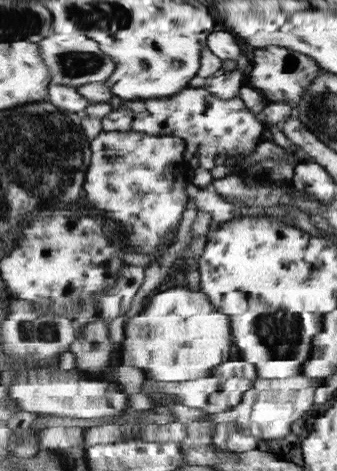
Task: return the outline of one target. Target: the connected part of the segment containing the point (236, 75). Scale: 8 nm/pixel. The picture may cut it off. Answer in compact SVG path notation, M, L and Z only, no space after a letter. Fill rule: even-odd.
M243 53L243 55L236 60L237 69L231 70L231 72L225 72L223 75L217 77L211 76L205 78L197 75L195 78L189 80L189 86L209 89L209 91L216 94L217 97L221 97L221 99L227 100L235 98L240 96L241 87L245 84L243 83L245 74L243 74L242 68L249 66L249 64L251 64L249 56L245 56Z

